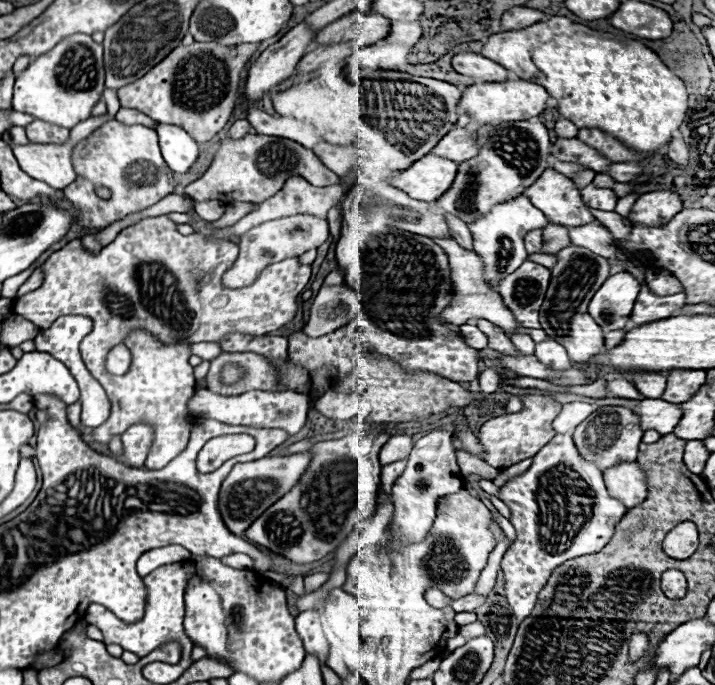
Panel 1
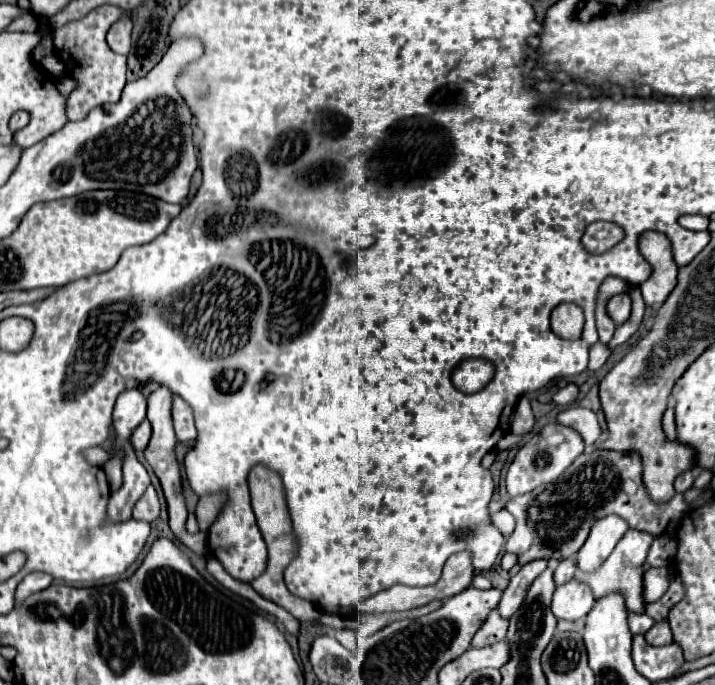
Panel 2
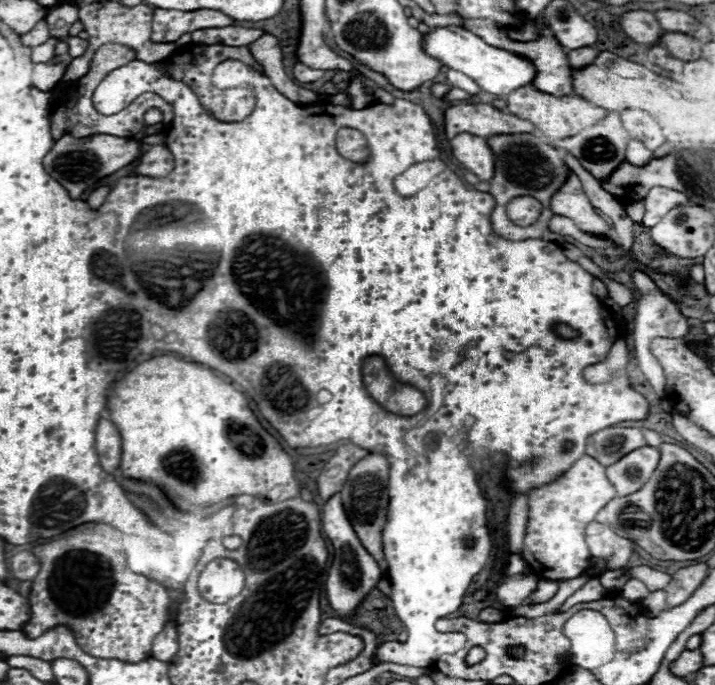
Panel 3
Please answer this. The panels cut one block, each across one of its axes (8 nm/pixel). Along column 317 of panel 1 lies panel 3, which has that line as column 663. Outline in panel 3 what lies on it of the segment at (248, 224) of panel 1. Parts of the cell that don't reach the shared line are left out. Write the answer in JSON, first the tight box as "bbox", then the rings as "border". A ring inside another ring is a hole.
{"bbox":[644,188,690,228],"border":[[[650,188],[648,196],[644,198],[644,206],[646,206],[646,214],[644,214],[644,226],[652,228],[654,224],[658,224],[662,220],[662,216],[678,206],[690,204],[688,196],[684,196],[682,192],[676,192],[672,188]]]}

